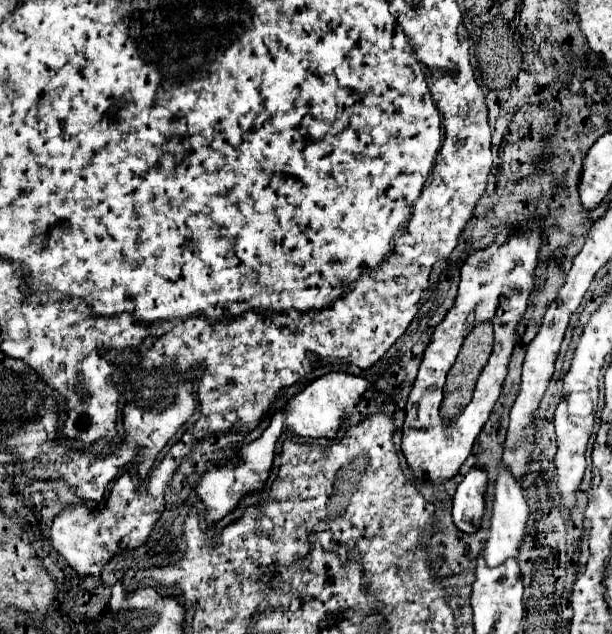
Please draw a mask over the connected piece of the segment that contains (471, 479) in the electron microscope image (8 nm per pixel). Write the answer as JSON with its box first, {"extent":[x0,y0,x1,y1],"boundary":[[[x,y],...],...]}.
{"extent":[453,466,489,534],"boundary":[[[475,466],[459,484],[453,498],[453,522],[461,532],[473,534],[481,526],[485,510],[485,490],[489,476],[485,468]]]}

